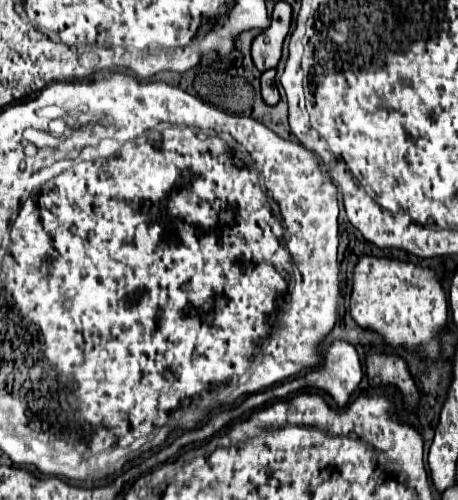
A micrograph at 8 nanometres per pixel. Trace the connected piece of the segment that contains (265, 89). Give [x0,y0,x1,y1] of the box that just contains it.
[262,70,280,106]

